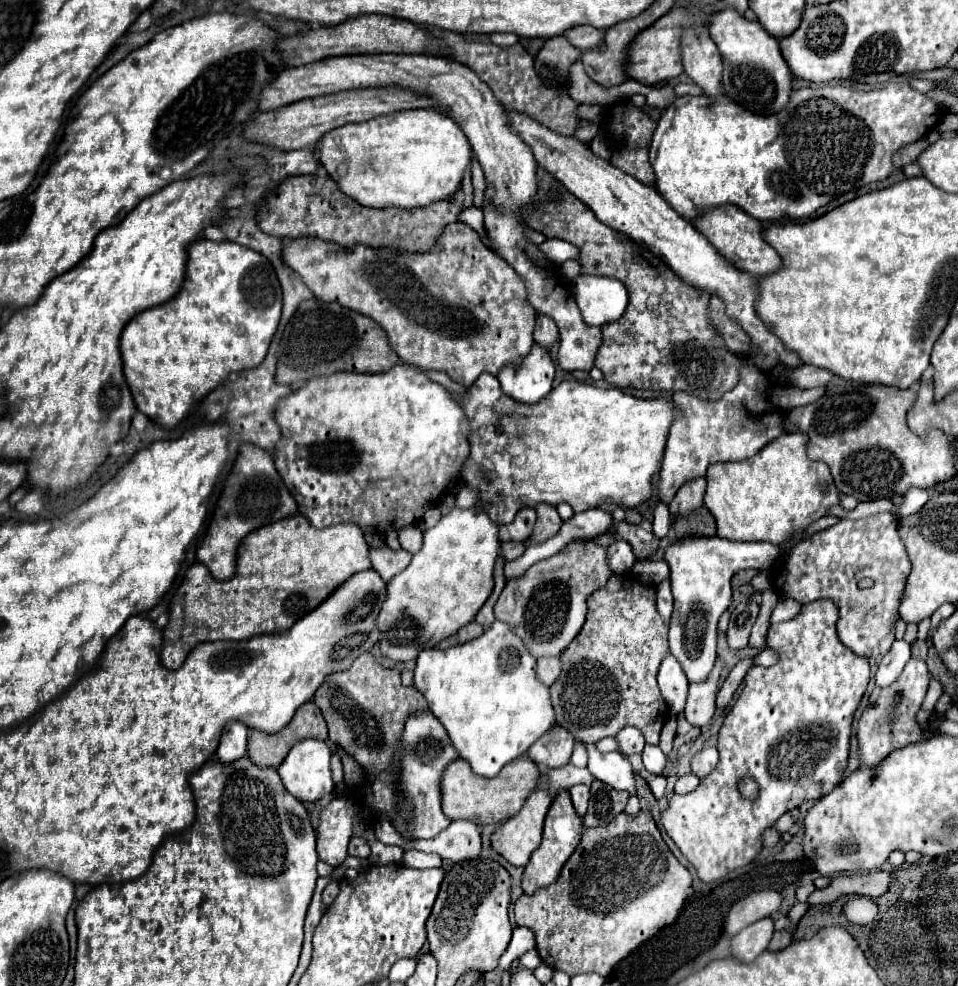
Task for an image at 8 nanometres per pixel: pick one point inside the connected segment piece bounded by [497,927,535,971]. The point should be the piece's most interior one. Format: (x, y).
(523, 940)

